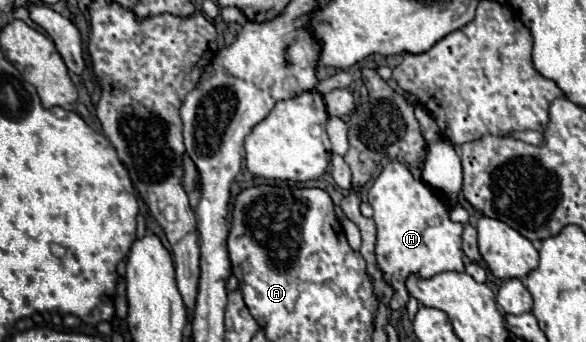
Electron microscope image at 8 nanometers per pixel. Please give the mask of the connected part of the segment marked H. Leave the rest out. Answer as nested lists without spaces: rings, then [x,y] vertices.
[[[390,162],[380,176],[374,180],[374,184],[368,188],[366,194],[368,204],[374,208],[374,222],[376,222],[376,262],[378,268],[384,274],[386,284],[394,290],[394,296],[390,300],[390,308],[392,310],[400,310],[406,302],[408,302],[408,292],[406,292],[406,280],[408,276],[418,276],[418,278],[432,278],[440,272],[448,272],[448,270],[456,270],[456,272],[464,272],[464,262],[462,262],[462,224],[454,224],[448,218],[448,206],[446,202],[436,196],[436,192],[422,180],[416,180],[410,170],[400,164],[400,162]]]

